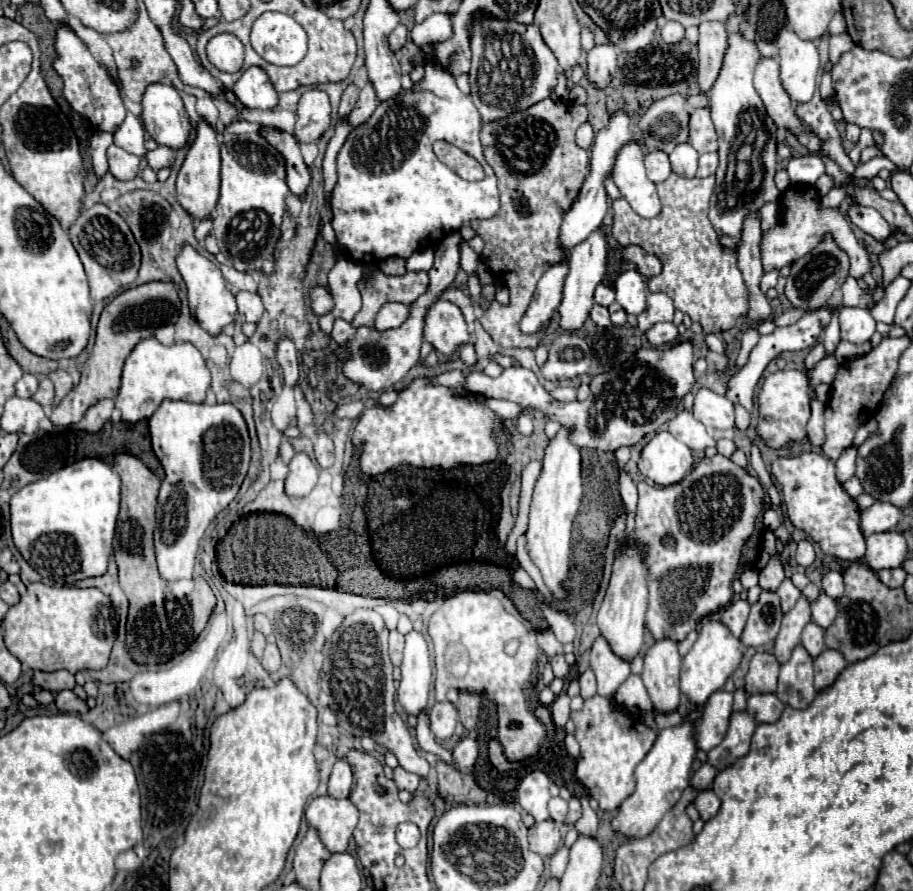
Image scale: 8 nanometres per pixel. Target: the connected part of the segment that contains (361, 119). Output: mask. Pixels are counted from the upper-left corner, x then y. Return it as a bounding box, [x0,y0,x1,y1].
[348,84,378,128]

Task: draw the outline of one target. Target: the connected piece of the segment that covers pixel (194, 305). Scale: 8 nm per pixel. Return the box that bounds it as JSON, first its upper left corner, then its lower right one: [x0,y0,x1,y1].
[176,244,236,334]

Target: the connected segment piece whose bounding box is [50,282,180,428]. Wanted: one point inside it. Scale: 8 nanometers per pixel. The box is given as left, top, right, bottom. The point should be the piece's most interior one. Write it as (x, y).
(121, 325)

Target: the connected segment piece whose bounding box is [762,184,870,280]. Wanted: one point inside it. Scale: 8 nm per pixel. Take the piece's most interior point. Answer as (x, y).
(803, 224)

